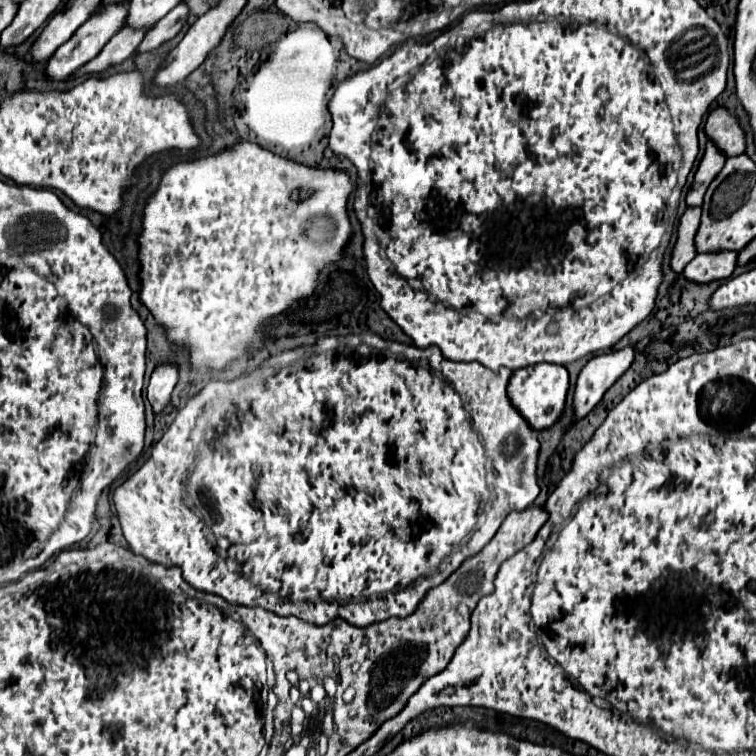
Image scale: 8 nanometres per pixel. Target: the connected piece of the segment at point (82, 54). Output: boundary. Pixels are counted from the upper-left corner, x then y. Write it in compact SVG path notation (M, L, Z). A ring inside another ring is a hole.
M128 2L126 4L116 4L116 6L106 6L102 12L90 16L76 32L74 36L64 42L56 52L54 56L48 60L46 64L46 78L48 80L66 80L74 70L78 70L80 66L84 66L86 62L90 62L102 48L104 44L118 32L122 30L122 24L126 20L126 14L128 14Z

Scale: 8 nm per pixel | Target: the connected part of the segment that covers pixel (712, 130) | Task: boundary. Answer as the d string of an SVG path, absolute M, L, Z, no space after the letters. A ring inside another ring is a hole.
M716 108L708 114L708 120L704 124L706 138L726 156L738 156L744 152L744 132L738 124L738 120L724 108Z

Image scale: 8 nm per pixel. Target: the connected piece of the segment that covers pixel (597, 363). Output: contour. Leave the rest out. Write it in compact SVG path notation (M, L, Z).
M626 346L610 354L594 356L582 368L572 400L574 422L584 418L602 400L602 394L630 368L632 362L634 362L634 348Z

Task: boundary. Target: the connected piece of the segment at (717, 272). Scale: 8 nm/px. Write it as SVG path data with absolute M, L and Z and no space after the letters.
M734 252L722 254L696 254L696 258L684 268L684 278L694 284L708 284L712 280L728 278L736 268Z

